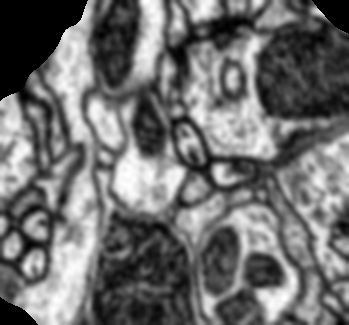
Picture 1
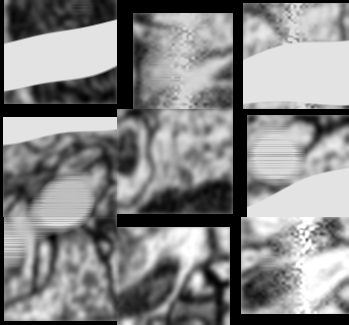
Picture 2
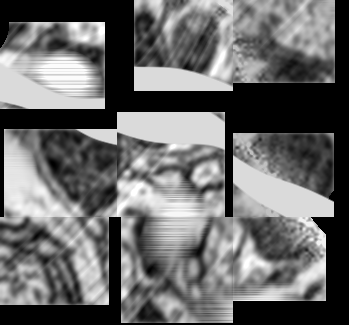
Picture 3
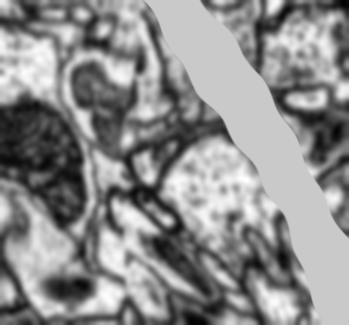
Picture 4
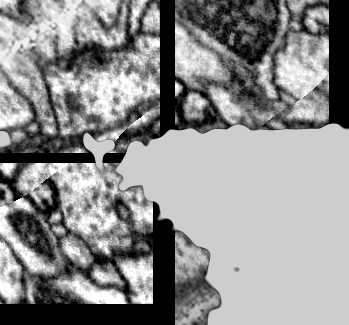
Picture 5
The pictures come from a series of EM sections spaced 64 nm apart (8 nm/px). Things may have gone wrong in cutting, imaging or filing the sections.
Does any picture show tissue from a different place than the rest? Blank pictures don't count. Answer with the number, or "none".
none

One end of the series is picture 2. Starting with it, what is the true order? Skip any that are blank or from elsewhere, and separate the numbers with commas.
2, 4, 5, 1, 3

